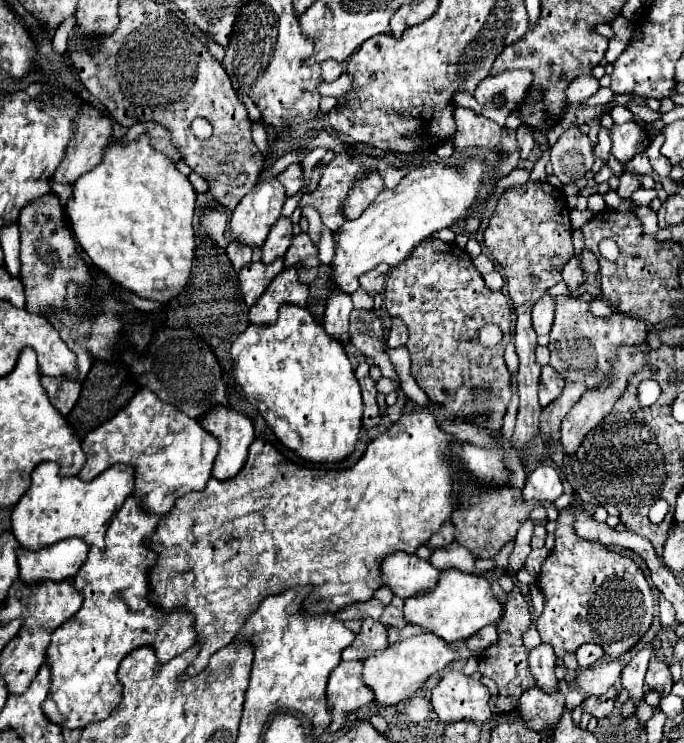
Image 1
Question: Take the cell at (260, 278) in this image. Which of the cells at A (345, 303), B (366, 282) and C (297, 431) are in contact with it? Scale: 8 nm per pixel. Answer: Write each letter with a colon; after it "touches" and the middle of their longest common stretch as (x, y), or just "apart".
A: apart
B: apart
C: touches (265, 289)

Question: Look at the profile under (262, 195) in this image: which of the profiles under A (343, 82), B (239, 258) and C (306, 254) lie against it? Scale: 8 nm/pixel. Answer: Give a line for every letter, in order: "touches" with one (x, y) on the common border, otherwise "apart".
A: apart
B: touches (241, 245)
C: apart

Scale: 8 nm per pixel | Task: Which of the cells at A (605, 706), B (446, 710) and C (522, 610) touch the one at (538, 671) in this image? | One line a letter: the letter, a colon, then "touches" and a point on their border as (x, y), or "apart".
A: apart
B: apart
C: touches (529, 668)

